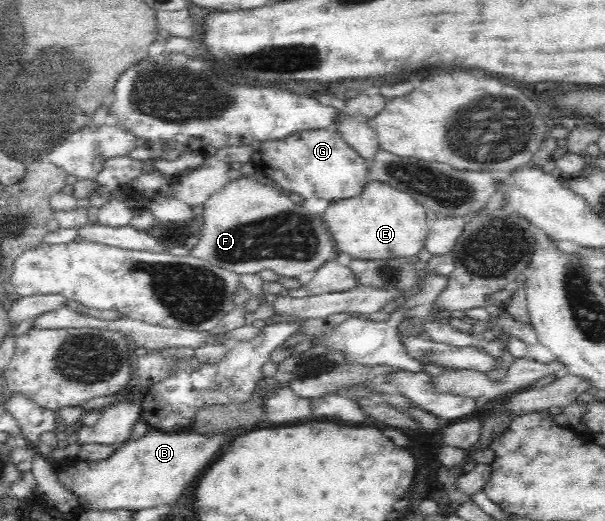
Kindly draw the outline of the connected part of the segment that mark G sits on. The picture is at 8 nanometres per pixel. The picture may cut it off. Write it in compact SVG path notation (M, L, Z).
M315 129L292 134L281 140L266 140L250 156L255 167L265 167L263 173L280 185L285 194L297 193L303 199L327 199L329 202L355 197L363 191L368 165L335 129Z

